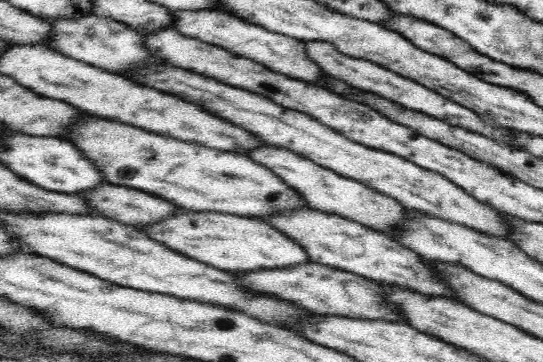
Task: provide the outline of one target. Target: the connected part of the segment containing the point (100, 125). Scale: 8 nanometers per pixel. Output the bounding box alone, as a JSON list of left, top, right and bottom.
[75,117,310,220]

